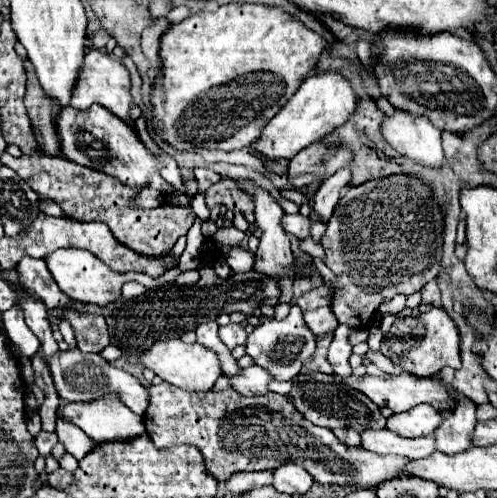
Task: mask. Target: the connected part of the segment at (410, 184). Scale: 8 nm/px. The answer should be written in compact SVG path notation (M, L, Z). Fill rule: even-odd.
M391 175L373 179L365 185L345 189L327 223L321 245L325 249L323 261L339 281L339 295L331 303L337 321L355 329L367 329L383 301L393 299L397 293L411 295L437 277L443 249L443 213L433 203L429 187L417 177Z

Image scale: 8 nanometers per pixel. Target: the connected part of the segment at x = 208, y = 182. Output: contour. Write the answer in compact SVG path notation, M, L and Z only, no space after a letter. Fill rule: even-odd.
M193 169L193 173L195 173L195 179L199 181L199 191L201 193L205 193L213 183L217 183L221 179L221 175L211 171L211 169Z

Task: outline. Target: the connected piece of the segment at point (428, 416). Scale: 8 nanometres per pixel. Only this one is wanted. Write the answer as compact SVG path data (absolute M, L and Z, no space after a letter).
M417 405L403 413L393 413L387 419L387 429L401 437L427 437L443 421L443 415L431 405Z

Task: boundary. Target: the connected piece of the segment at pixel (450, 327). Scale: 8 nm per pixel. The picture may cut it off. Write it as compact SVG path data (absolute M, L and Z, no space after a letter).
M419 305L417 309L403 309L397 315L387 315L381 319L383 343L381 353L389 357L395 365L399 365L405 373L415 377L431 377L437 375L443 367L459 369L459 331L451 317L433 305Z

